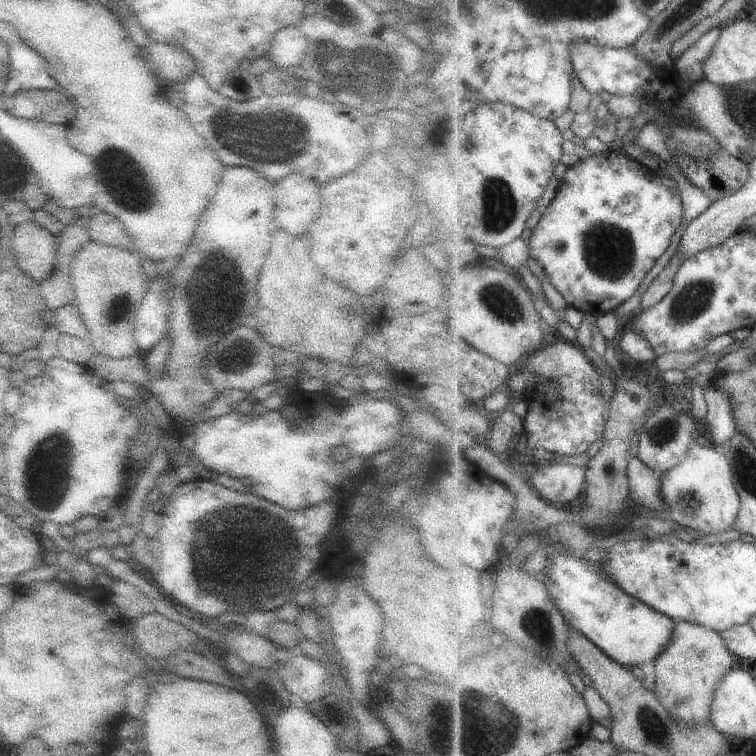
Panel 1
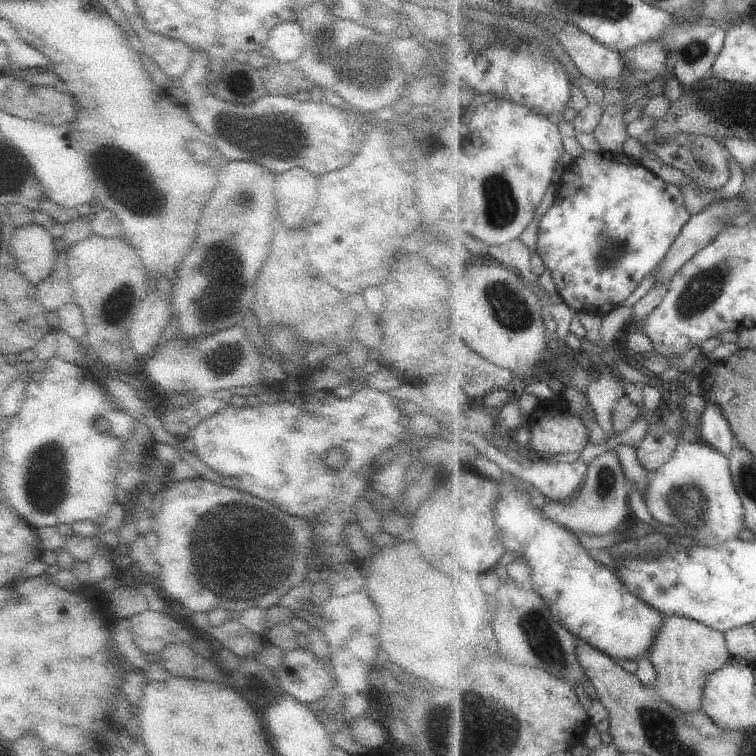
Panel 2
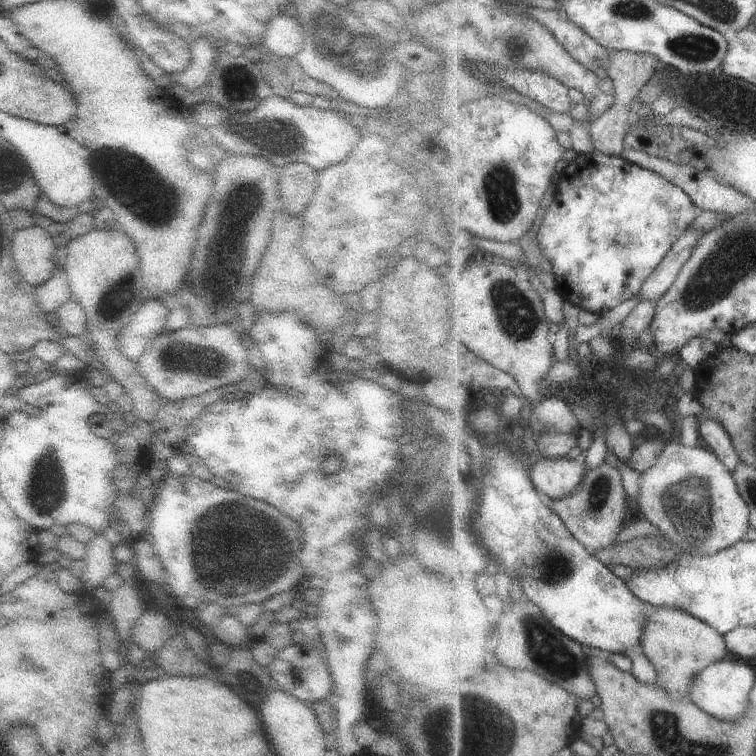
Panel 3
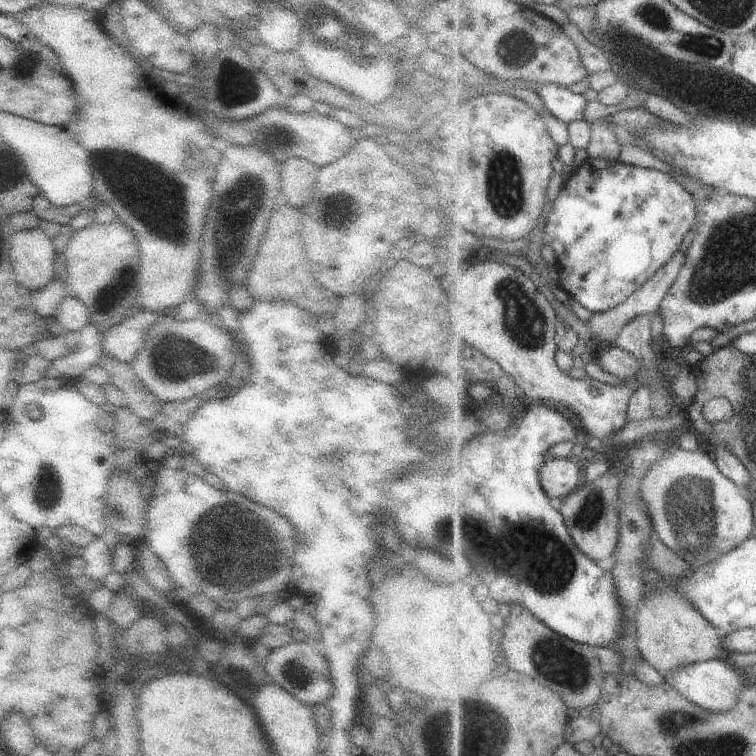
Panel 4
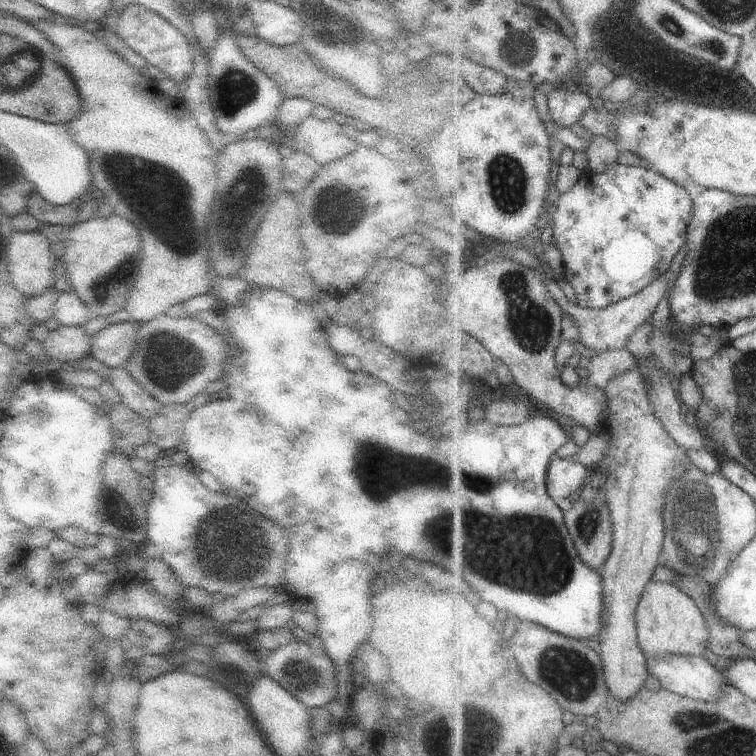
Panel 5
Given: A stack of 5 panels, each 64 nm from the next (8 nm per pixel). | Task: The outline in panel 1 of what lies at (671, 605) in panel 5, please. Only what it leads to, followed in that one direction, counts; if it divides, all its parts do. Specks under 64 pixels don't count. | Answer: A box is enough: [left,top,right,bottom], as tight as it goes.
[656,620,737,727]

